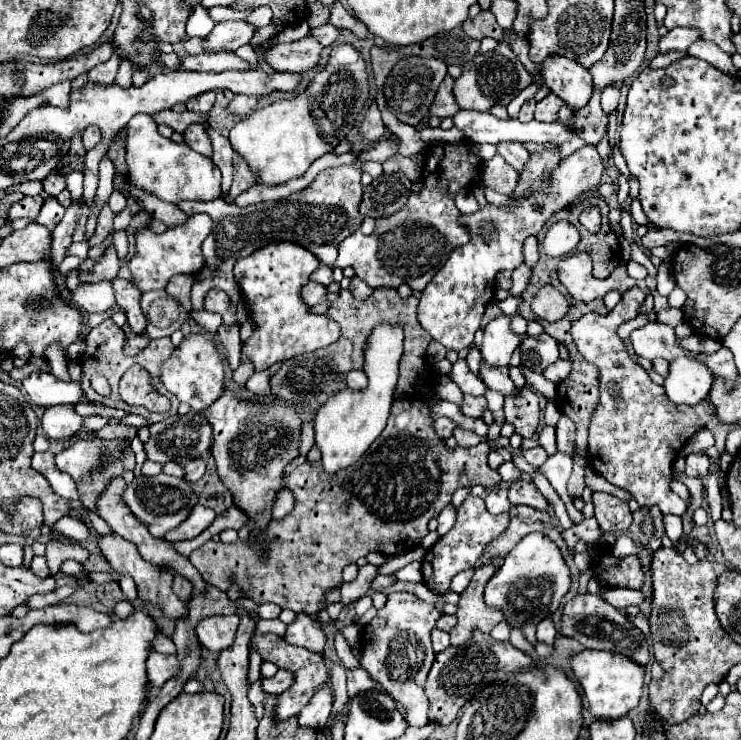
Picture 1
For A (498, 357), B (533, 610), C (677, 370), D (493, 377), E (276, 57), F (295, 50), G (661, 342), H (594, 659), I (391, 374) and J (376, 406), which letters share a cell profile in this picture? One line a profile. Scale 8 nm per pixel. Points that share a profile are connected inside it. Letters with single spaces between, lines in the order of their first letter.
A
B
C
D
E F
G
H
I J

